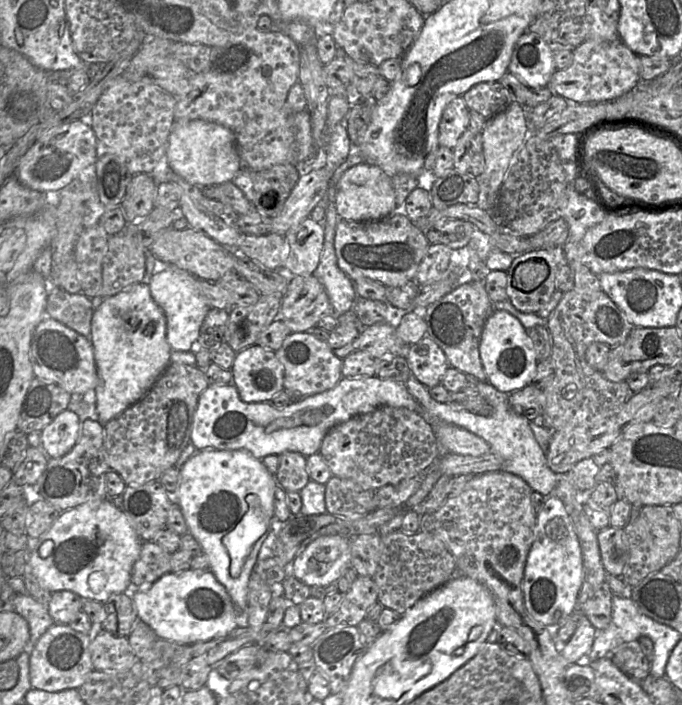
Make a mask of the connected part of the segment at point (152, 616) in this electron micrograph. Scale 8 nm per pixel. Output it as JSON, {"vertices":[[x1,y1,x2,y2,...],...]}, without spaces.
{"vertices":[[186,570,169,572,146,588,136,589,131,593,137,610,138,620,146,623,158,638,181,644,194,644,223,637,237,627,248,627,246,611,239,614,230,596,212,572]]}

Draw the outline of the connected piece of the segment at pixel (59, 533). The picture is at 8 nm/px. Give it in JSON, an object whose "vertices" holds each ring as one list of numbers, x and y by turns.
{"vertices":[[109,499,82,504,63,511,47,532,36,540,29,540,27,570,51,593,71,591,83,600,104,604,110,596,131,590,132,569,140,555,142,543,124,512]]}

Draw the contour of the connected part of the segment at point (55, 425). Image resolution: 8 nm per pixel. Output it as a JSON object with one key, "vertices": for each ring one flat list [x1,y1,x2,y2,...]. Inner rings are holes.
{"vertices":[[66,409,40,432,40,448,49,458,60,458,67,454,80,437,79,416]]}

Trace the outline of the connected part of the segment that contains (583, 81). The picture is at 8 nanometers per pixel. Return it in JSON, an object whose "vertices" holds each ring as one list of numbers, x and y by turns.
{"vertices":[[620,39,612,42,585,40,573,49,573,62,564,70,556,70,547,87,554,96,561,96,568,102,600,102,617,99,632,91,641,81,639,55,634,53]]}

